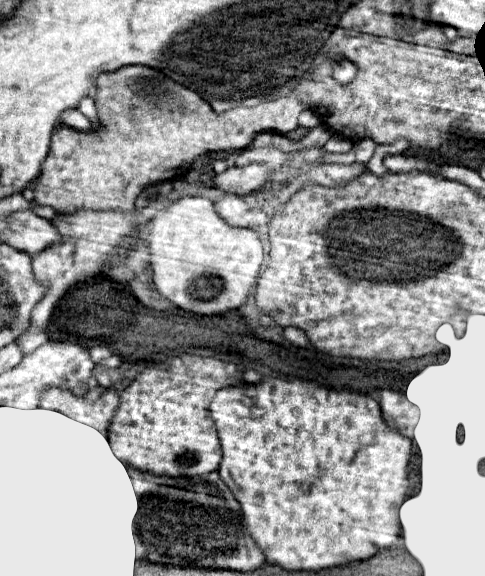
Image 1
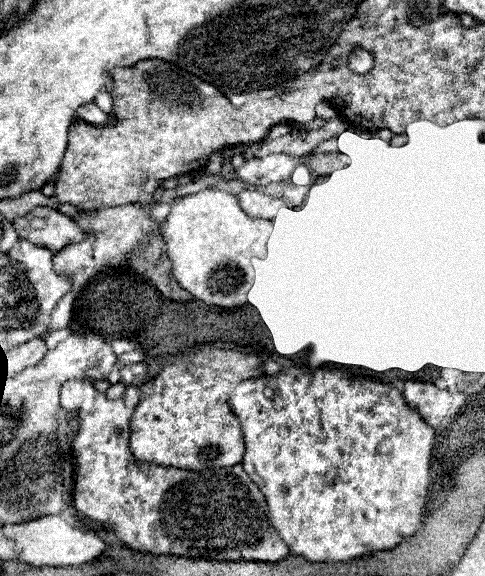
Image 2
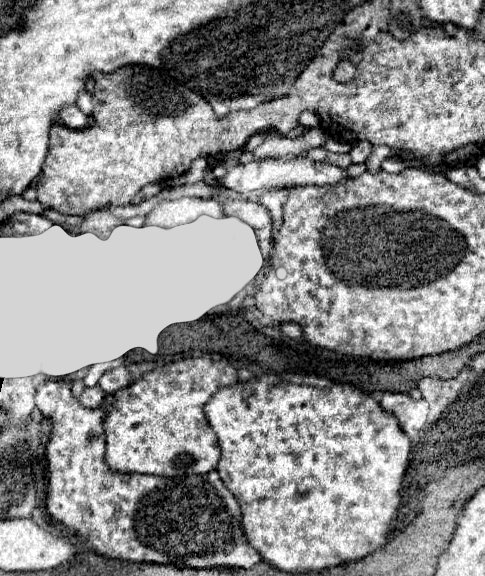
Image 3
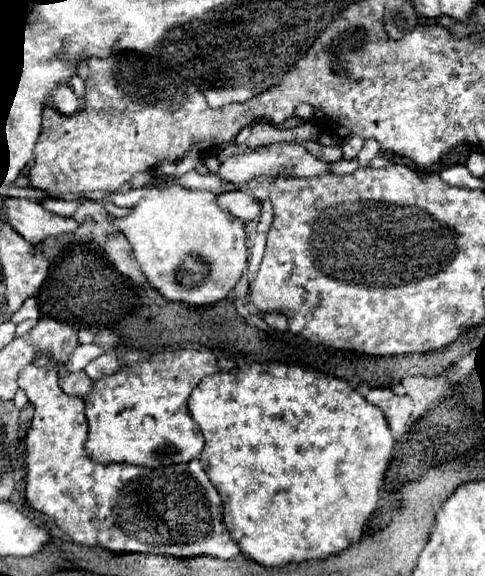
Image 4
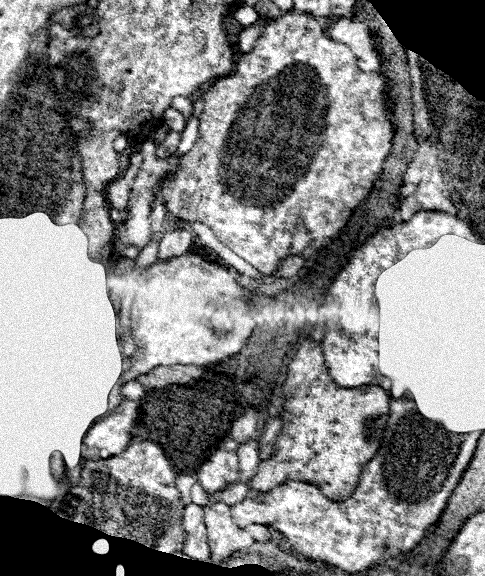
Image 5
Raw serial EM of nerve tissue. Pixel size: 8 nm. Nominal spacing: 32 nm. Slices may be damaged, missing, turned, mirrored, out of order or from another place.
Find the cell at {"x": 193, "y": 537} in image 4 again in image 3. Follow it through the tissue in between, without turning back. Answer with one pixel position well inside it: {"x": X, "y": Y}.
{"x": 194, "y": 522}

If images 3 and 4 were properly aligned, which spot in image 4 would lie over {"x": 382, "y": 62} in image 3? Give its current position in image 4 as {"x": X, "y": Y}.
{"x": 377, "y": 58}

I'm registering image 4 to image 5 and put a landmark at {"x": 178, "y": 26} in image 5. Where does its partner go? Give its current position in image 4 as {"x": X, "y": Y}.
{"x": 437, "y": 108}

